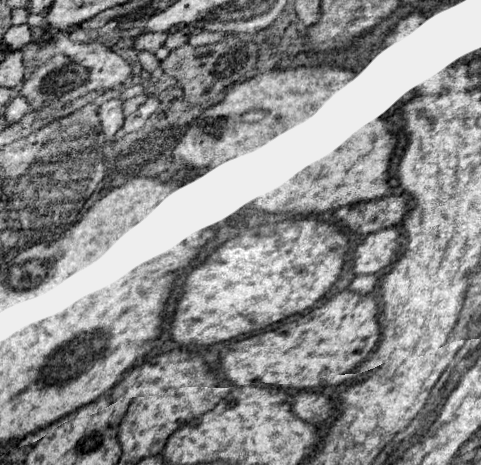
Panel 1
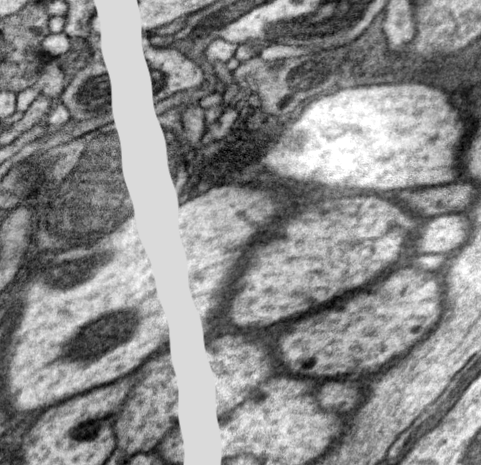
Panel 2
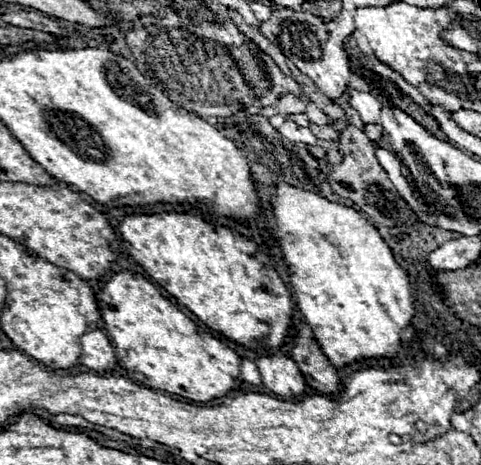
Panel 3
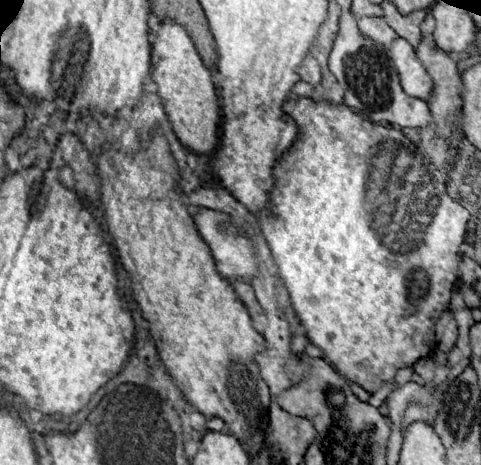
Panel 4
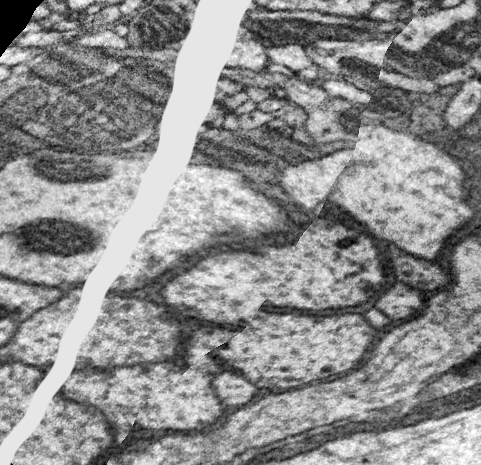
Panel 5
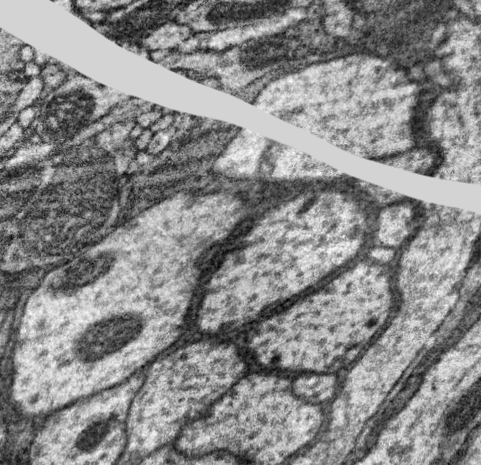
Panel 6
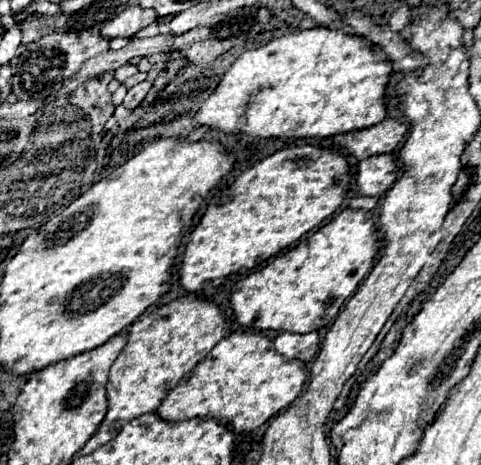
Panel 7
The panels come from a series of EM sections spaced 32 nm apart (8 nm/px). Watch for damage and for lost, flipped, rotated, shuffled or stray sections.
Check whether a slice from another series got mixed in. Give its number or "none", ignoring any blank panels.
4

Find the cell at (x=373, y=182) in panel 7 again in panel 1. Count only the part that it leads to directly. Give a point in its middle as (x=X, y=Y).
(x=375, y=252)

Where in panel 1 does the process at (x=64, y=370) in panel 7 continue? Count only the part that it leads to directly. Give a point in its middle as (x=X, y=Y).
(x=73, y=461)

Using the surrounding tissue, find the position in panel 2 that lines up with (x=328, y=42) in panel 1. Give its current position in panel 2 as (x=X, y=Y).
(x=419, y=62)

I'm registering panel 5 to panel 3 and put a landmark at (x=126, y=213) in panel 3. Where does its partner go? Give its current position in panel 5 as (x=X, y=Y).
(x=156, y=282)

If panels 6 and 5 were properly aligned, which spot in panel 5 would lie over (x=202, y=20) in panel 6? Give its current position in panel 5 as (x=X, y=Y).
(x=331, y=62)

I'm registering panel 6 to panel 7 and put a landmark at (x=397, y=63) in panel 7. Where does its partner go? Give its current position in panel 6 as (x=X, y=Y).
(x=435, y=85)

